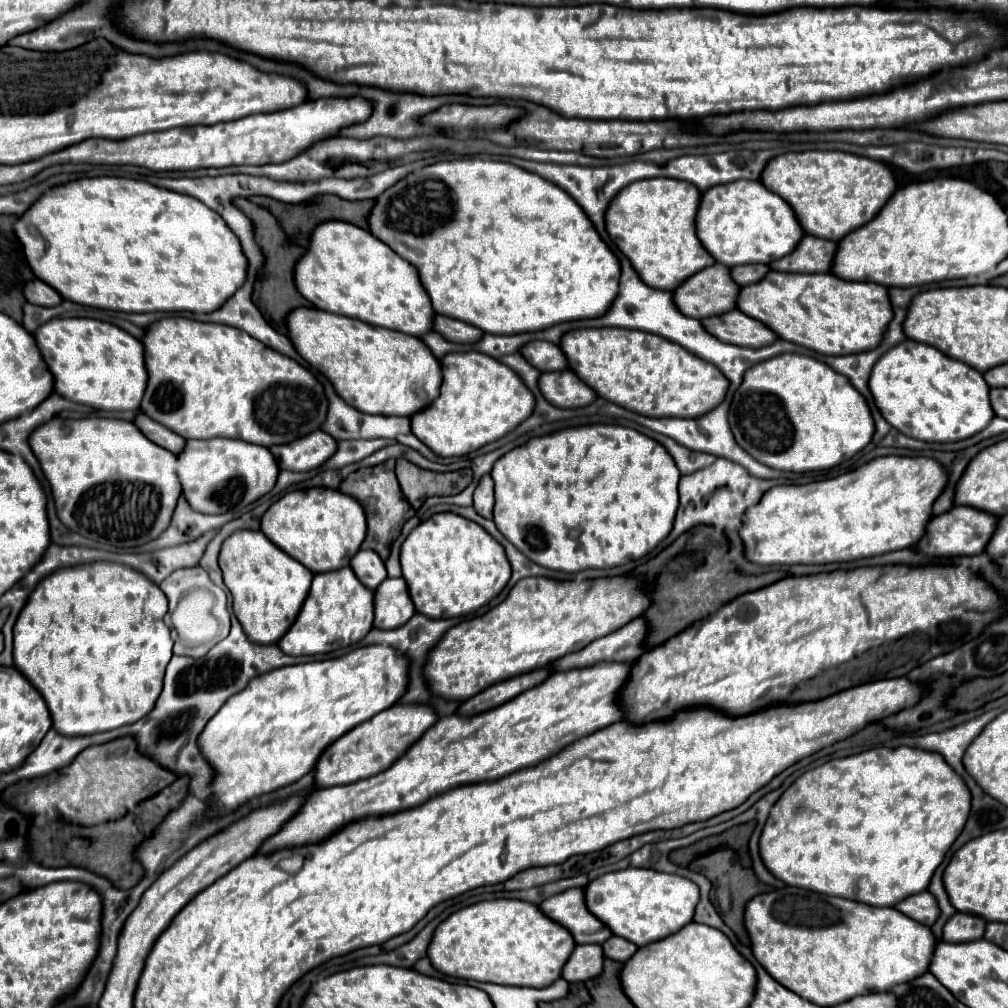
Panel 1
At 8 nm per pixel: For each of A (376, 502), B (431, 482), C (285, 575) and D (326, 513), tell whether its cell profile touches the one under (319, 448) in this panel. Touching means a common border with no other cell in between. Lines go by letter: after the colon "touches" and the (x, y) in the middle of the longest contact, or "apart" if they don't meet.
A: apart
B: apart
C: apart
D: apart

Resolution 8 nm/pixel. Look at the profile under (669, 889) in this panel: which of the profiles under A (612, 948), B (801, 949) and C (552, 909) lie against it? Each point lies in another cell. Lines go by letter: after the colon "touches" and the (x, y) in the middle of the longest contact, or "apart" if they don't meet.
A: touches (626, 940)
B: apart
C: touches (593, 914)

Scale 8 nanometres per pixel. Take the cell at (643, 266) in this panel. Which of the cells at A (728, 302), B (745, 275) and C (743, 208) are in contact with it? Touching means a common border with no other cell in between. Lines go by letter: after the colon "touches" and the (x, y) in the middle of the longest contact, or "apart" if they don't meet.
A: touches (692, 275)
B: apart
C: touches (696, 233)

